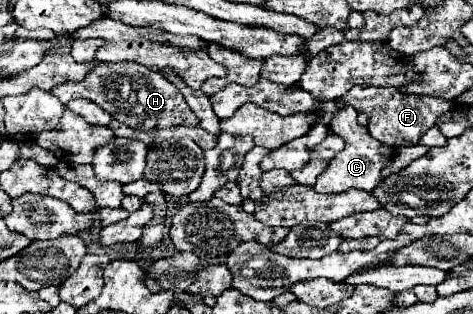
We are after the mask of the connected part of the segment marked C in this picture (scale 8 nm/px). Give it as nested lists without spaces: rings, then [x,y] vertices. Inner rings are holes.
[[[344,106],[336,116],[334,120],[330,122],[330,128],[334,134],[338,134],[346,146],[344,150],[328,164],[328,168],[322,172],[322,176],[318,176],[316,184],[314,184],[314,190],[316,192],[322,192],[322,194],[338,194],[338,192],[344,192],[348,188],[360,188],[360,190],[372,190],[376,188],[376,184],[382,182],[382,174],[380,170],[386,166],[386,162],[394,156],[394,150],[388,148],[386,144],[380,144],[370,132],[366,126],[360,126],[356,122],[356,116],[358,112],[352,108],[352,106]]]

